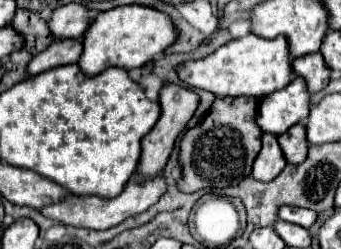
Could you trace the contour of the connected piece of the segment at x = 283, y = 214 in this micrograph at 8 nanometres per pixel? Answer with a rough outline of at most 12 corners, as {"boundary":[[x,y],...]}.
{"boundary":[[282,205],[278,219],[308,229],[316,213]]}

